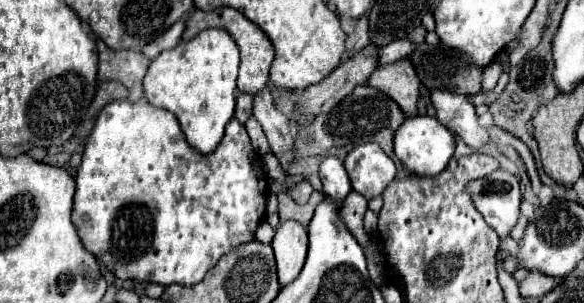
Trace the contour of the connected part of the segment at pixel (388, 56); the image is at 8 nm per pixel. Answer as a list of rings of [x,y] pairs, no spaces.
[[[401,38],[401,40],[393,40],[389,42],[385,48],[381,48],[381,66],[385,64],[391,64],[395,60],[401,60],[401,58],[409,58],[409,54],[413,54],[415,50],[415,42],[409,40],[409,38]]]

